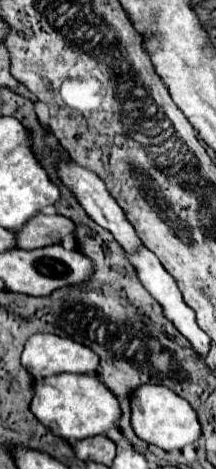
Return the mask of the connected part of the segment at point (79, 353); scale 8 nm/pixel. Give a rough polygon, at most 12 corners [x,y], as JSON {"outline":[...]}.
{"outline":[[51,333],[31,335],[21,363],[35,379],[97,375],[89,347]]}

